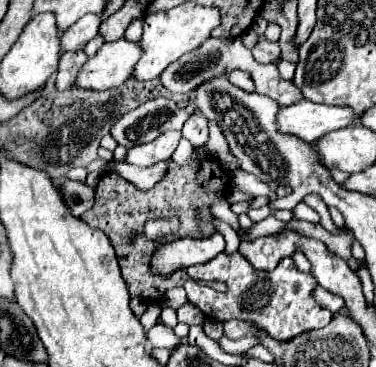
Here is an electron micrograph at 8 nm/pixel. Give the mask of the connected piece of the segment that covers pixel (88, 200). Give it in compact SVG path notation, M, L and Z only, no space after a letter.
M66 180L60 184L60 190L74 216L82 216L86 210L94 206L94 190L82 182Z

